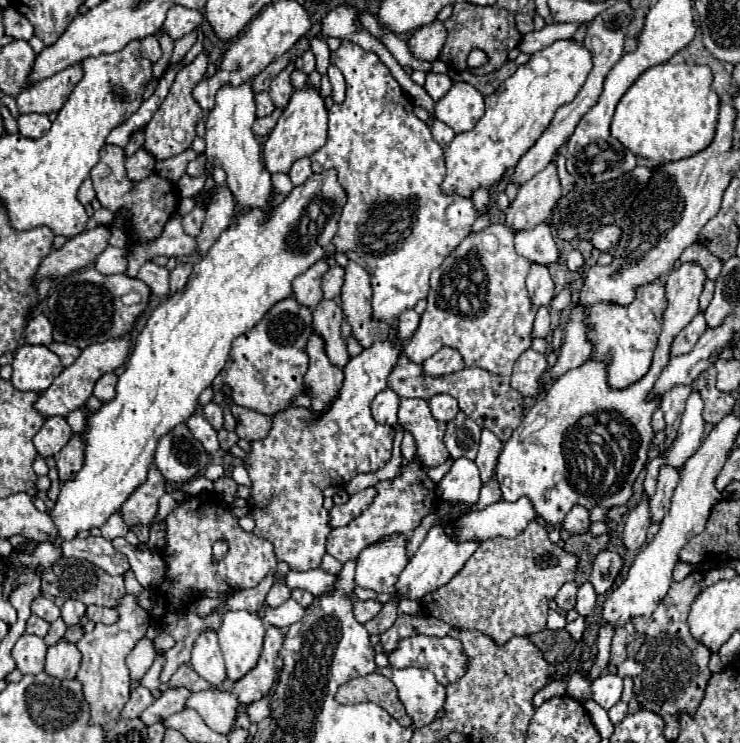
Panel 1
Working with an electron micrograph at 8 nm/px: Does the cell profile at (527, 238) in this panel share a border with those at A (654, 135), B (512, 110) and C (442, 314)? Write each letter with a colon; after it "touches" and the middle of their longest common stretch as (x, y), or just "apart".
A: apart
B: apart
C: touches (518, 252)

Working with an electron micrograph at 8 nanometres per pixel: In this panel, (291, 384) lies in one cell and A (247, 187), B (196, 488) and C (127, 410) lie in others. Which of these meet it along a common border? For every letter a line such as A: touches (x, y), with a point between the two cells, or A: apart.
A: apart
B: apart
C: touches (243, 333)

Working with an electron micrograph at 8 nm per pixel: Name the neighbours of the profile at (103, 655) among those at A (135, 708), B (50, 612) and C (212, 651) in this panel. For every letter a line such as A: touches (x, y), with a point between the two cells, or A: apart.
A: touches (126, 702)
B: apart
C: apart

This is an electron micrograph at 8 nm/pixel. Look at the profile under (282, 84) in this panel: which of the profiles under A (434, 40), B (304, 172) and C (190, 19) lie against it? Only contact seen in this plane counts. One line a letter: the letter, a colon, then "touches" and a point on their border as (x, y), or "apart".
A: apart
B: apart
C: apart

